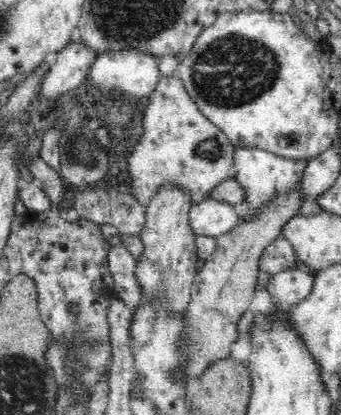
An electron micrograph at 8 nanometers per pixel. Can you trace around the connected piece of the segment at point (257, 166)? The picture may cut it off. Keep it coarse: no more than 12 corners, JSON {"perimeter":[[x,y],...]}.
{"perimeter":[[255,147],[236,148],[233,176],[250,217],[294,189],[308,165]]}

